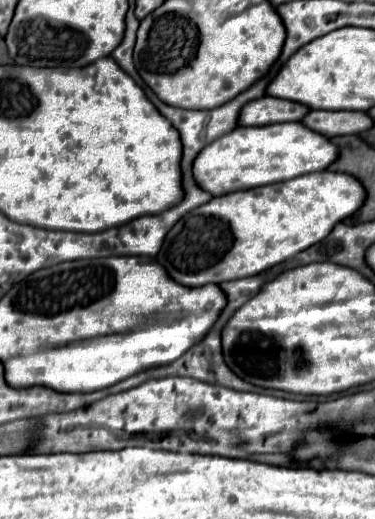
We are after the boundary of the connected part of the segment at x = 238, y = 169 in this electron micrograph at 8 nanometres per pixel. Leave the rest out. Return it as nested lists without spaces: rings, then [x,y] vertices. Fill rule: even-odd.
[[[275,123],[263,127],[237,127],[205,147],[193,161],[193,177],[207,193],[225,195],[241,189],[253,189],[287,181],[305,173],[327,169],[339,155],[339,149],[327,137],[305,129],[301,123]]]

